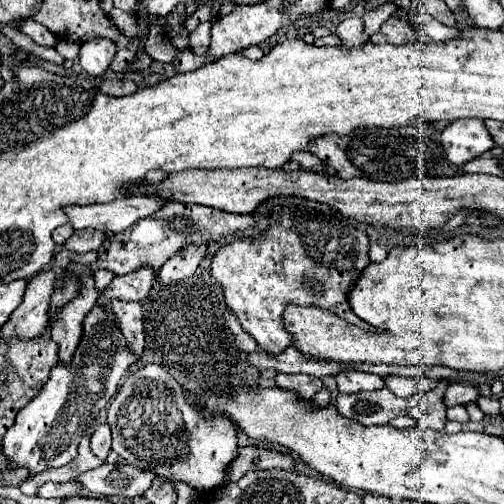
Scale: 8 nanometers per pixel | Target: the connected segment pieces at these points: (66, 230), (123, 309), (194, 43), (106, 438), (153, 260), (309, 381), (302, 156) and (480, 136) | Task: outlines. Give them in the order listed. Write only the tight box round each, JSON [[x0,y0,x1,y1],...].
[[52,225,74,245],[112,301,144,355],[190,21,212,55],[90,421,112,459],[98,201,254,275],[276,375,322,401],[292,151,323,170],[442,119,494,165]]

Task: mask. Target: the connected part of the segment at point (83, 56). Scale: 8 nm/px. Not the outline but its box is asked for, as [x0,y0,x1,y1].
[78,39,116,77]

